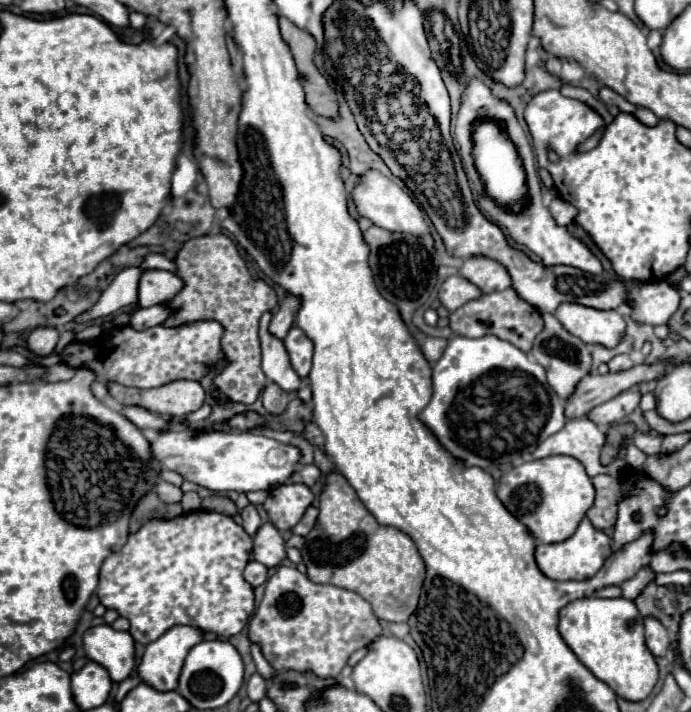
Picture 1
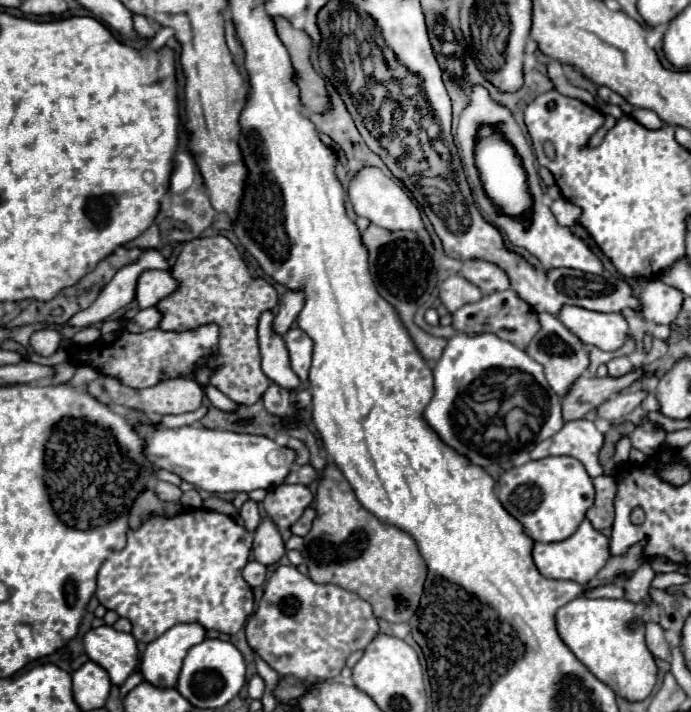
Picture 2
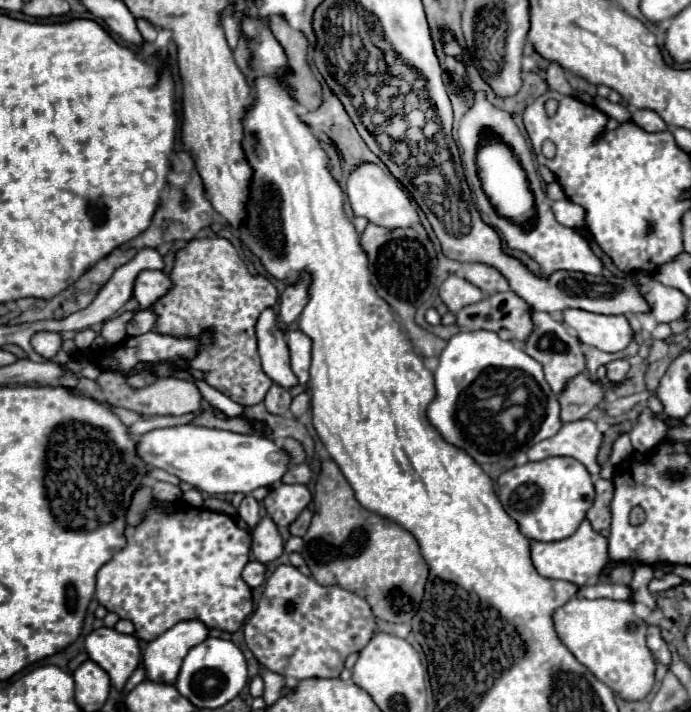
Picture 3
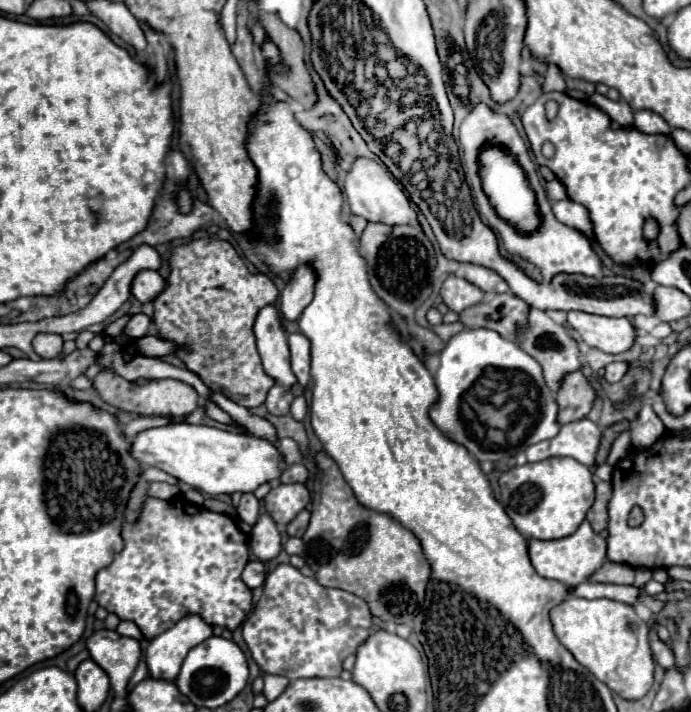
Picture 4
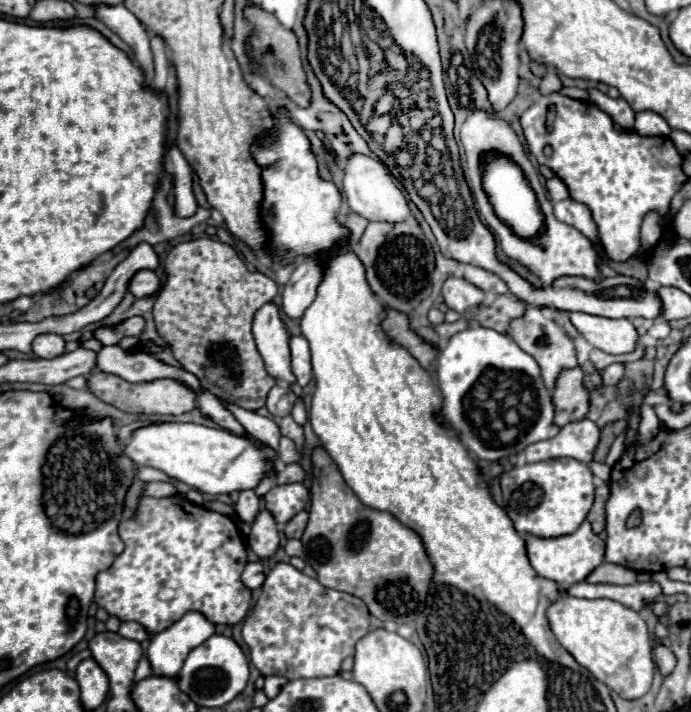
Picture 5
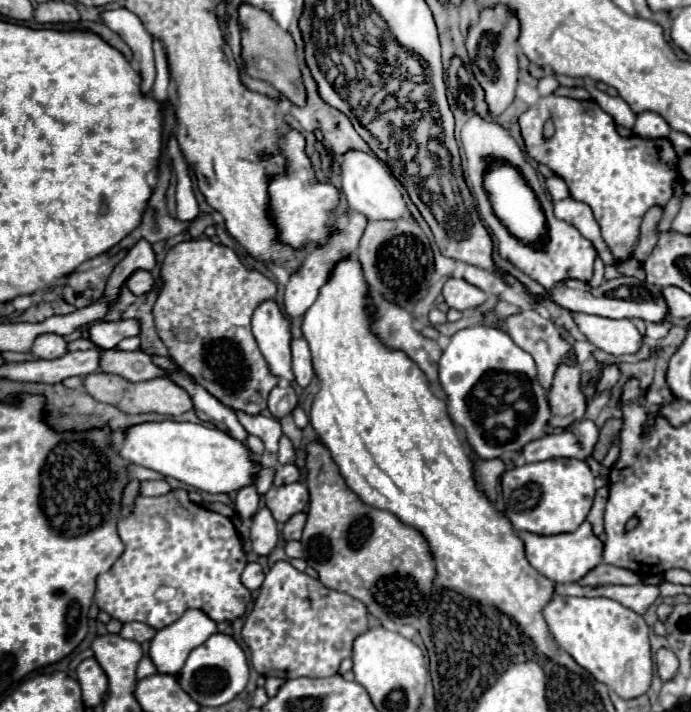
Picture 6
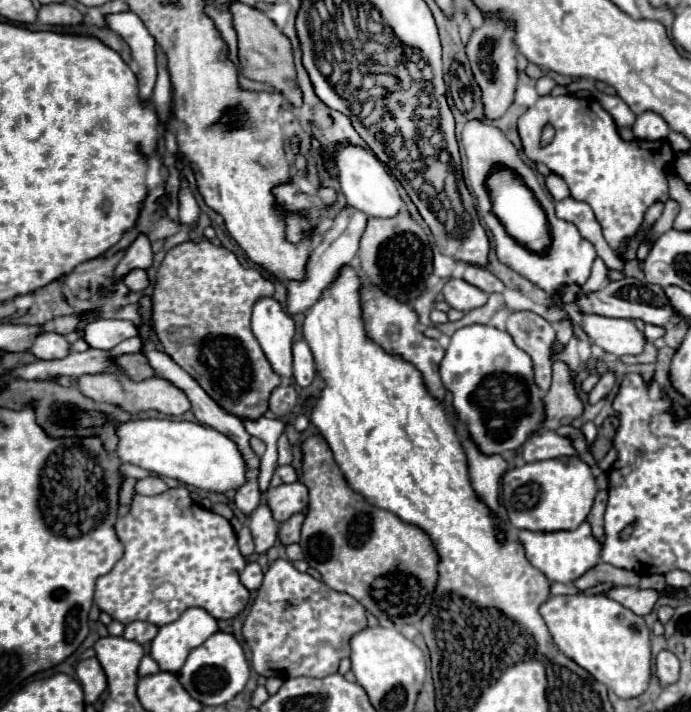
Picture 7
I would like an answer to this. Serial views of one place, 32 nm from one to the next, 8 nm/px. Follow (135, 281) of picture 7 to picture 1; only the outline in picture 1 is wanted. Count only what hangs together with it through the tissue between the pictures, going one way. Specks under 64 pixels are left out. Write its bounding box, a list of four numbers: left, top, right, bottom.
[138,270,182,308]

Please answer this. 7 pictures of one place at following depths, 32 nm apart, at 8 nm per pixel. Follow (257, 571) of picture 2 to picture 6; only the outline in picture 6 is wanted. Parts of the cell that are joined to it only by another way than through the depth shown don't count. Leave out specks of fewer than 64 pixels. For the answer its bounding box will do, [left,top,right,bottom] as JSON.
[242,562,264,590]

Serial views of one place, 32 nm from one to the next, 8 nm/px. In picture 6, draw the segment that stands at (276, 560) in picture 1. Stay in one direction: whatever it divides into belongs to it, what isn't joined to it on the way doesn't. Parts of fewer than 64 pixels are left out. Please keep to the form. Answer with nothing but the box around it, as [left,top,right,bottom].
[250,506,278,556]

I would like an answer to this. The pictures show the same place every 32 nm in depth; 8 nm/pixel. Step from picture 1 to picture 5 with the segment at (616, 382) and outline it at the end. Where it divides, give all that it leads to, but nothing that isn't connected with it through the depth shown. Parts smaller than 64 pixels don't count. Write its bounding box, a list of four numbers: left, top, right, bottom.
[552,368,588,426]

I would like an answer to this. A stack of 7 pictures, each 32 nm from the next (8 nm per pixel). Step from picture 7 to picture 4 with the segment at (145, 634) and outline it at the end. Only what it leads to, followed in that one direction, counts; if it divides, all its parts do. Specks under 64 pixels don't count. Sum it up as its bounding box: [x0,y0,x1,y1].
[116,622,144,640]

